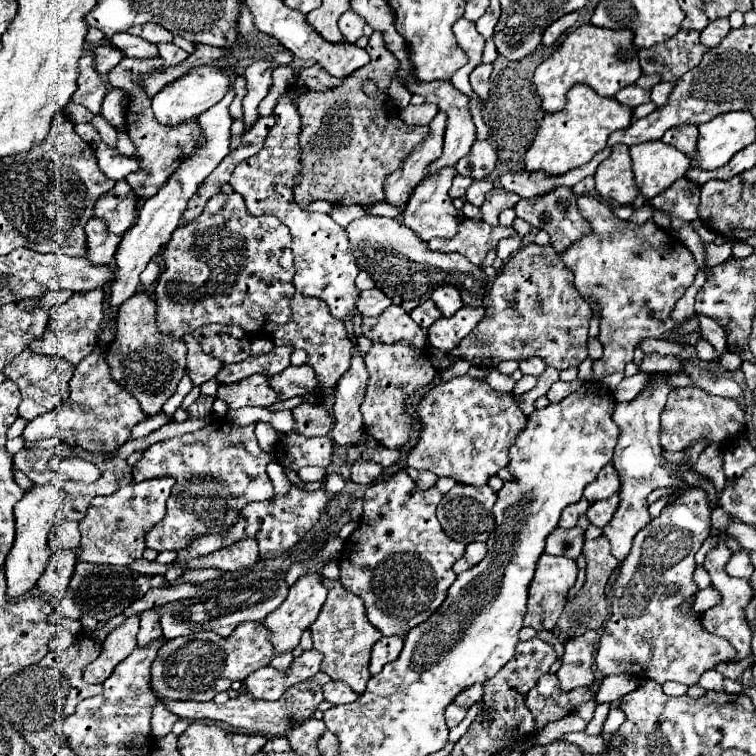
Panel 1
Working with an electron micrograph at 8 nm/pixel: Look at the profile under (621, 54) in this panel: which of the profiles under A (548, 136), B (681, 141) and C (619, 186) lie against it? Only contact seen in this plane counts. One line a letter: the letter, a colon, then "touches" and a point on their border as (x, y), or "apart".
A: touches (586, 85)
B: apart
C: apart

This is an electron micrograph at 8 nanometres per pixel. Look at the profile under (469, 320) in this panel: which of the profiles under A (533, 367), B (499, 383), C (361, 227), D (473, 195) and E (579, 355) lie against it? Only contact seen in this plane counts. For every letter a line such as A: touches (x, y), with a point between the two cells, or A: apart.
A: apart
B: apart
C: touches (473, 306)
D: apart
E: touches (470, 332)

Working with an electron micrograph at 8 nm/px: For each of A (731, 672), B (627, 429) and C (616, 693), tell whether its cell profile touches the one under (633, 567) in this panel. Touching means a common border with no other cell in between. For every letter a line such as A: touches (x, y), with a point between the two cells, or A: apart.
A: touches (722, 662)
B: touches (634, 537)
C: touches (624, 674)

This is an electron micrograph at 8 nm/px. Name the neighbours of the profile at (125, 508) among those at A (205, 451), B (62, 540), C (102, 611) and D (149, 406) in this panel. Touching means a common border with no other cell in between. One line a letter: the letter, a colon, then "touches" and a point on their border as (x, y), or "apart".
A: touches (159, 477)
B: touches (80, 535)
C: touches (103, 564)
D: apart

